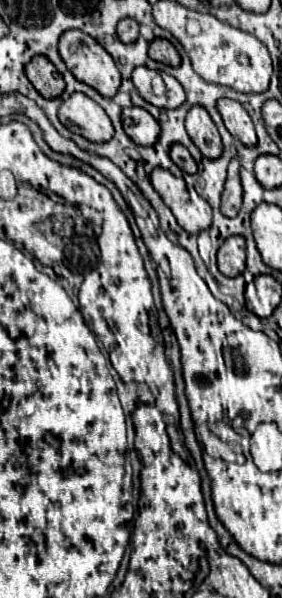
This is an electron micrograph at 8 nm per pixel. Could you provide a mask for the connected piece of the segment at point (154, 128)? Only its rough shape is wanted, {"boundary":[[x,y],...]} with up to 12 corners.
{"boundary":[[124,108],[122,126],[140,146],[158,142],[160,124],[144,108]]}

